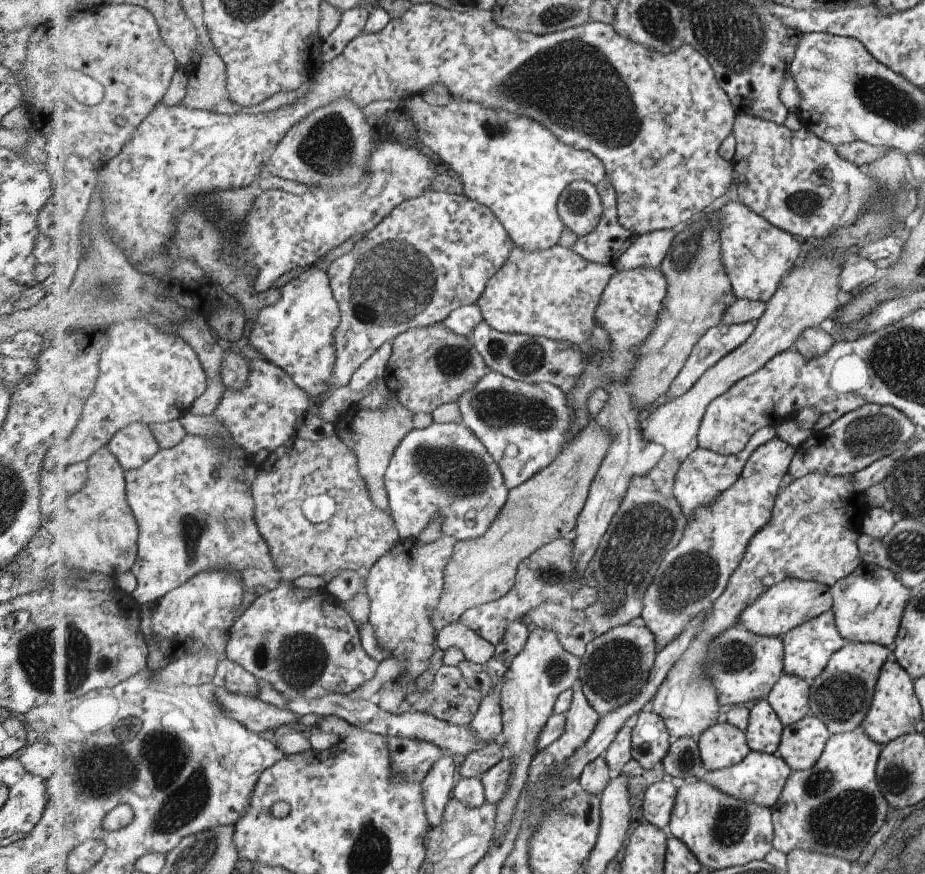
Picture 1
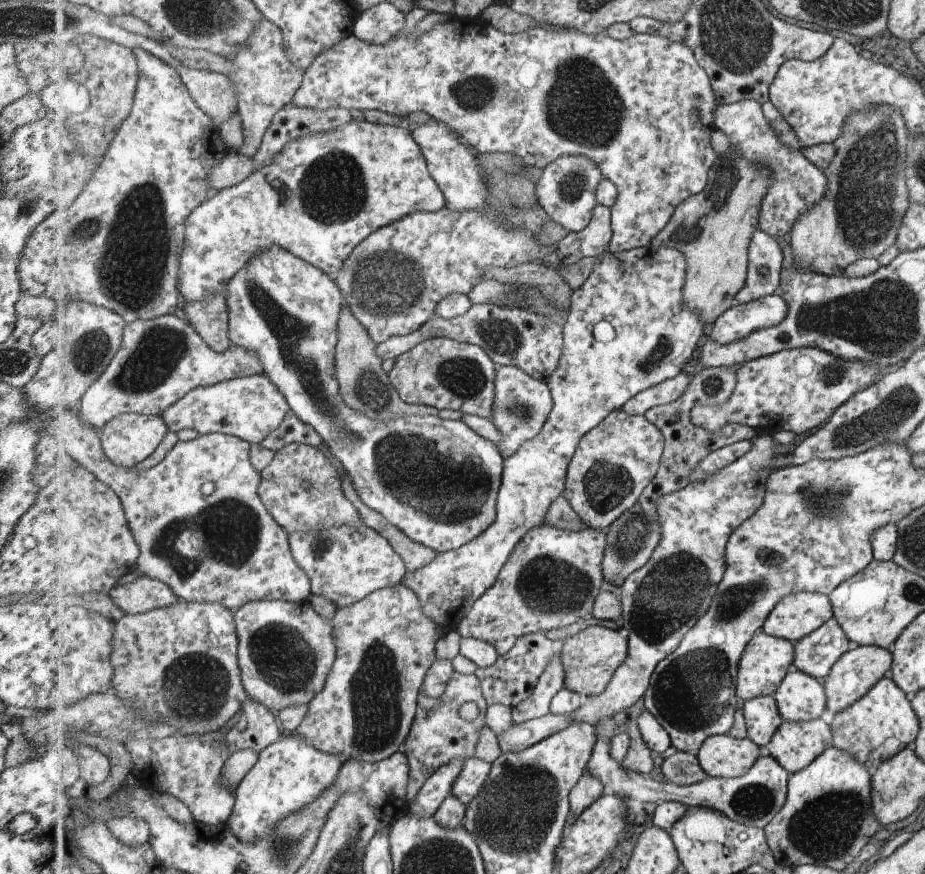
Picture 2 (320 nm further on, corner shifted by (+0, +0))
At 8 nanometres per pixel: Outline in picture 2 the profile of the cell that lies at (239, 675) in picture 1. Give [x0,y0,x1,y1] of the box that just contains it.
[224,698,284,753]

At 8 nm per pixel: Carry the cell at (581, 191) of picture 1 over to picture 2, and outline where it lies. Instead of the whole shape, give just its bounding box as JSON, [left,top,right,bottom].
[533,155,603,232]

